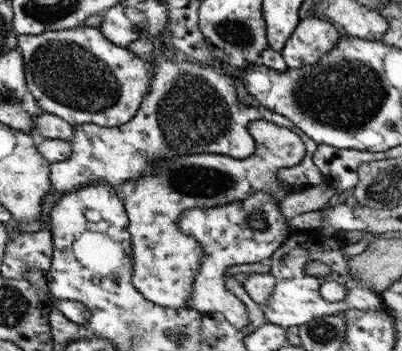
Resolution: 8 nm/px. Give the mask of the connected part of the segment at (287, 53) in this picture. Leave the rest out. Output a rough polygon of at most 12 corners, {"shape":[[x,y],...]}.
{"shape":[[301,16],[280,50],[287,68],[313,65],[339,43],[321,16]]}

